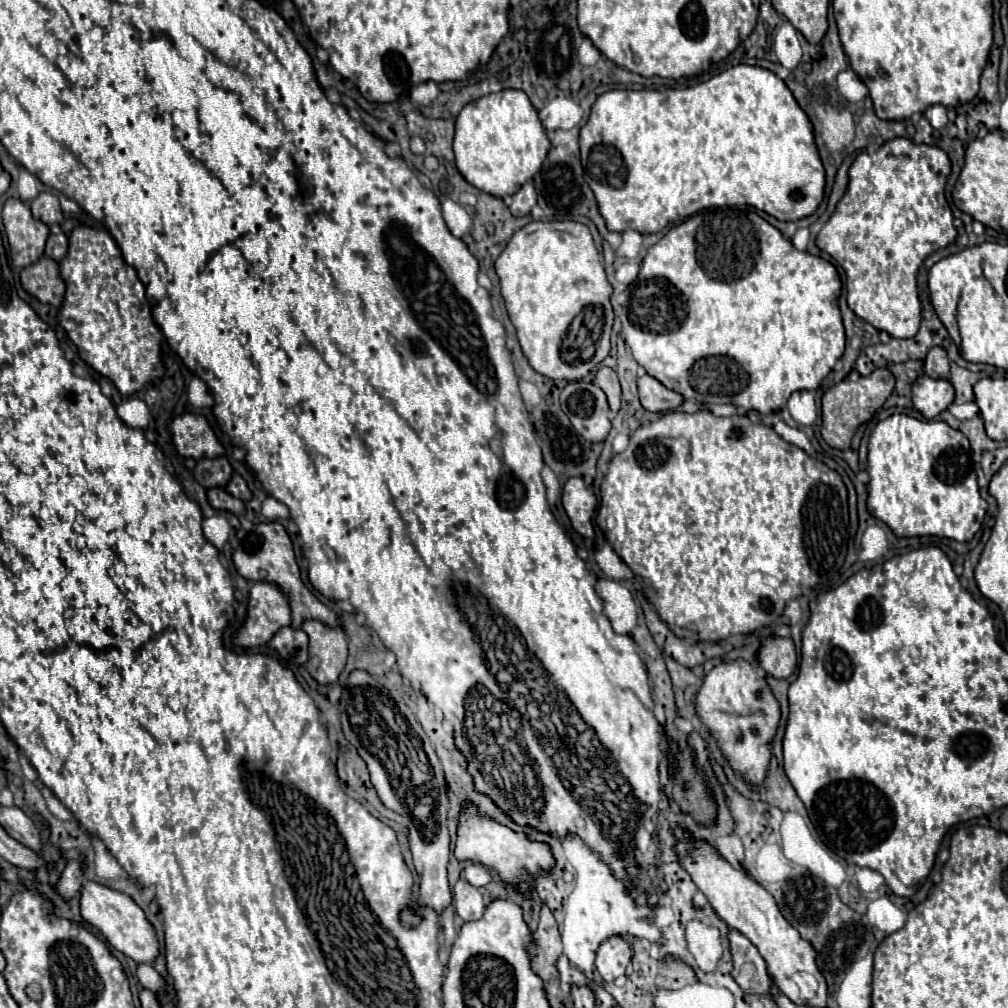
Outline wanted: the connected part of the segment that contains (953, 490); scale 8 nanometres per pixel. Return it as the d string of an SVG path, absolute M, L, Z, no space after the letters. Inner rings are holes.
M907 414L881 420L869 438L867 472L871 478L867 484L867 508L875 518L883 520L895 536L945 536L959 542L969 542L981 528L987 502L979 494L969 440L947 422L917 420Z

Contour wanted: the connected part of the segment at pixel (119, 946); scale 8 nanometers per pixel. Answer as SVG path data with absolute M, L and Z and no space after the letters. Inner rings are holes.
M85 882L81 894L81 916L85 922L103 932L107 942L121 954L133 958L137 964L153 964L159 956L159 940L153 924L147 920L145 912L133 902L131 896L107 888L97 882Z

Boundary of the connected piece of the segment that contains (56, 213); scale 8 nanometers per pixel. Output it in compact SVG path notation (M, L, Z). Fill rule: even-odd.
M41 192L31 202L31 212L33 212L35 220L41 220L49 226L63 222L63 212L61 212L61 206L59 206L59 198L53 192Z

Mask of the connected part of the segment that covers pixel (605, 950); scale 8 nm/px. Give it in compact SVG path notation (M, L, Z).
M609 938L597 950L595 968L605 982L613 982L625 974L629 958L629 946L623 942L623 938Z

